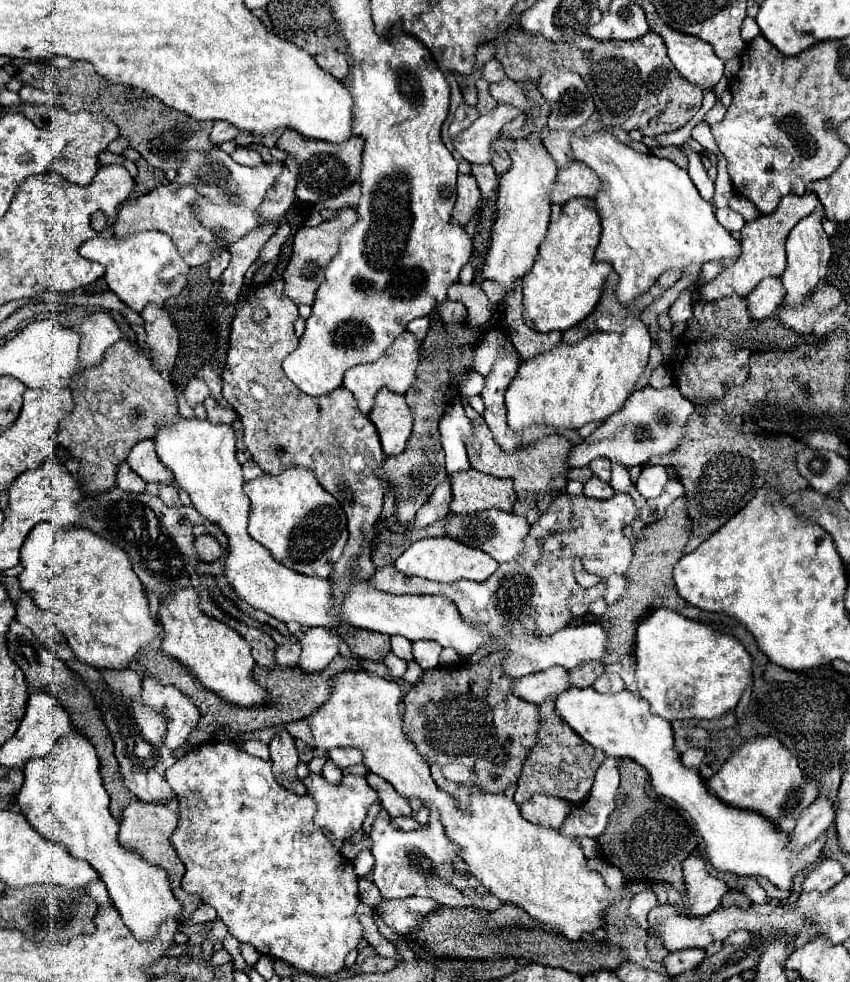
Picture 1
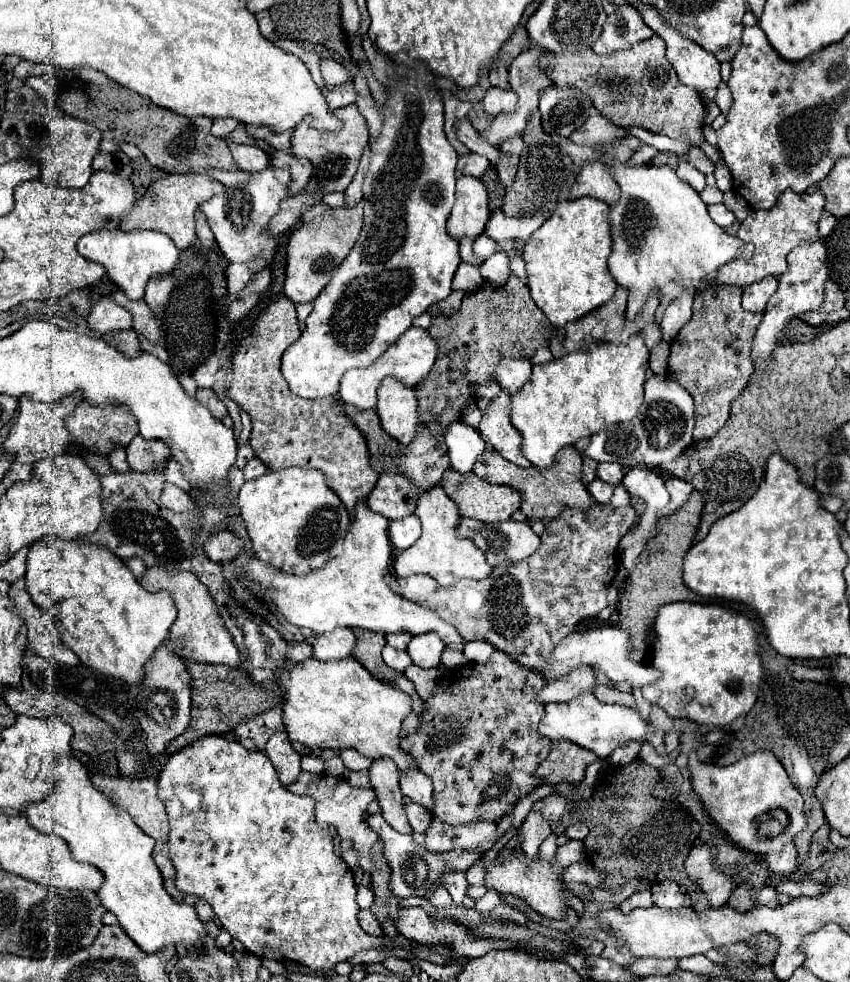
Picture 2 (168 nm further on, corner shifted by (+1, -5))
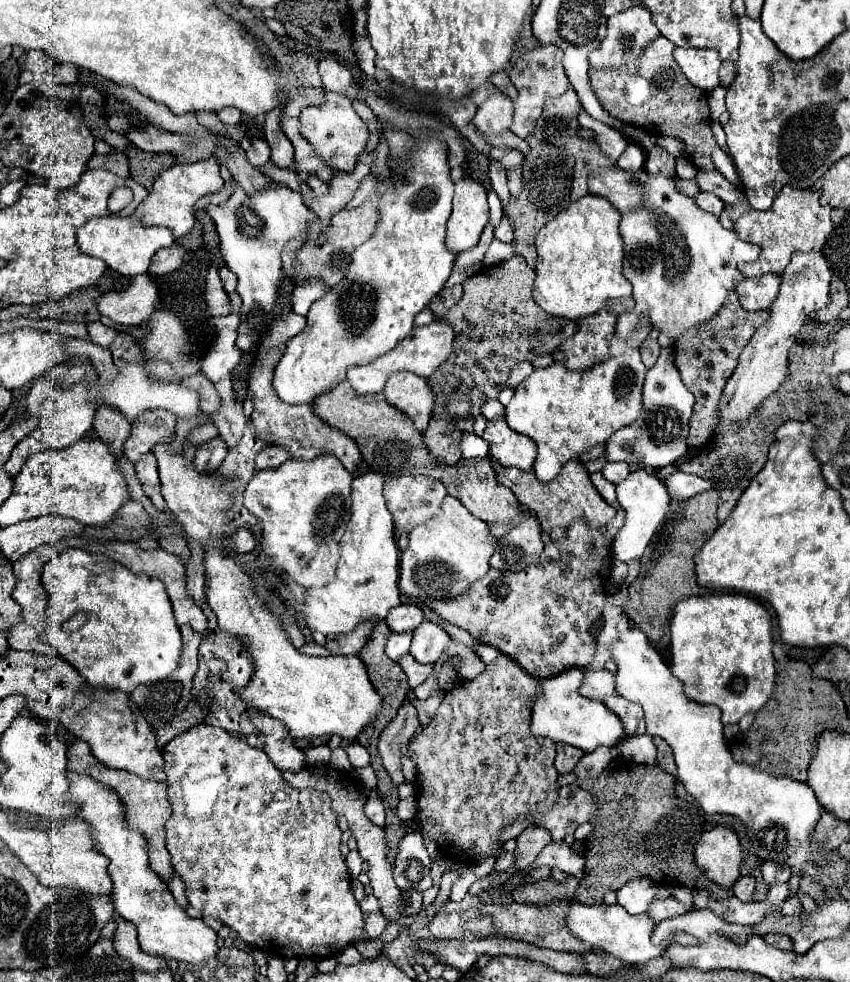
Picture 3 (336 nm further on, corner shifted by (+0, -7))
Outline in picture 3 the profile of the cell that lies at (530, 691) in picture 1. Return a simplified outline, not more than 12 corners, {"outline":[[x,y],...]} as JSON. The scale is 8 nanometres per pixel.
{"outline":[[586,671],[580,693],[604,701],[616,691],[616,673]]}

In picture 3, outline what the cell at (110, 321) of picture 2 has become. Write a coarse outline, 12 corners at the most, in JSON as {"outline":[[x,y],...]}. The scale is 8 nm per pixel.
{"outline":[[148,273],[98,301],[100,315],[142,325],[158,301]]}

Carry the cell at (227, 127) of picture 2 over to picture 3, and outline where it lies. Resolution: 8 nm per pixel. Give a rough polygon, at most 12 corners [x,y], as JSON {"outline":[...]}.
{"outline":[[224,107],[218,117],[222,123],[236,125],[240,111],[236,107]]}

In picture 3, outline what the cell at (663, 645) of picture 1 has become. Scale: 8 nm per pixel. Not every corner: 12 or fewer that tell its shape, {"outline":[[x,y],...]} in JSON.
{"outline":[[742,593],[680,601],[672,673],[738,723],[772,697],[772,617]]}

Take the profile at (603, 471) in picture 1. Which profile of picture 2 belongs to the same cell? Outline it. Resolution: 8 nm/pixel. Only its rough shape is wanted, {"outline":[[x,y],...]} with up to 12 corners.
{"outline":[[599,463],[597,477],[609,485],[623,479],[617,463]]}

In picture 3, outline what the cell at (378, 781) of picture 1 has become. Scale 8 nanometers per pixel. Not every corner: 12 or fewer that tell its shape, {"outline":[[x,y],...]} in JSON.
{"outline":[[406,699],[378,737],[382,765],[396,785],[400,741],[418,729],[416,705]]}

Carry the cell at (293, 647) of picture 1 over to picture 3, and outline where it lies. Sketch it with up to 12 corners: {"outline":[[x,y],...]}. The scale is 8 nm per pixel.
{"outline":[[316,641],[302,645],[306,655],[330,655],[330,649]]}

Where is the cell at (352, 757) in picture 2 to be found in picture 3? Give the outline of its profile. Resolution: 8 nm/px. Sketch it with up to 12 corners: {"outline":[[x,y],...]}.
{"outline":[[358,743],[346,747],[352,767],[370,765],[368,751]]}

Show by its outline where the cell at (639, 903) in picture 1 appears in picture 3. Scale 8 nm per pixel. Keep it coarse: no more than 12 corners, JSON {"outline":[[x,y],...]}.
{"outline":[[632,879],[616,891],[630,915],[648,909],[658,887],[650,879]]}

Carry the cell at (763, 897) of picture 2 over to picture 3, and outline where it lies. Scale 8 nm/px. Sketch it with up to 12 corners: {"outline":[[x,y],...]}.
{"outline":[[790,895],[780,907],[784,915],[798,915],[802,903]]}

